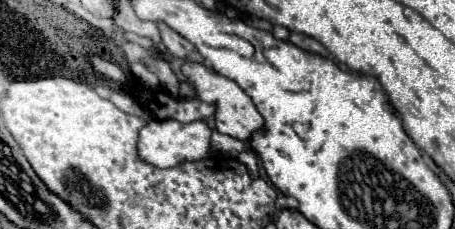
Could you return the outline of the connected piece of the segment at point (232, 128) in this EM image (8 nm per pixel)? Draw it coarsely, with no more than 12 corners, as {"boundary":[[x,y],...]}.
{"boundary":[[201,62],[181,72],[215,104],[215,128],[245,142],[263,126],[251,98]]}

